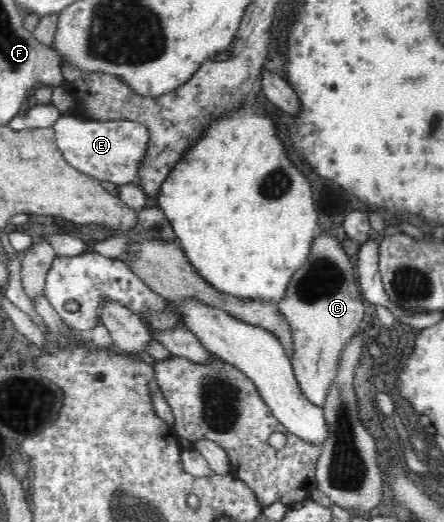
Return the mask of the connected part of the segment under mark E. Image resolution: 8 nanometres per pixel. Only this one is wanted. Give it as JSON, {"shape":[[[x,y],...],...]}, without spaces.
{"shape":[[[61,115],[52,126],[56,133],[56,144],[63,152],[67,163],[75,169],[99,181],[115,185],[135,183],[139,177],[139,165],[147,155],[149,130],[139,123],[127,120],[89,120]]]}

